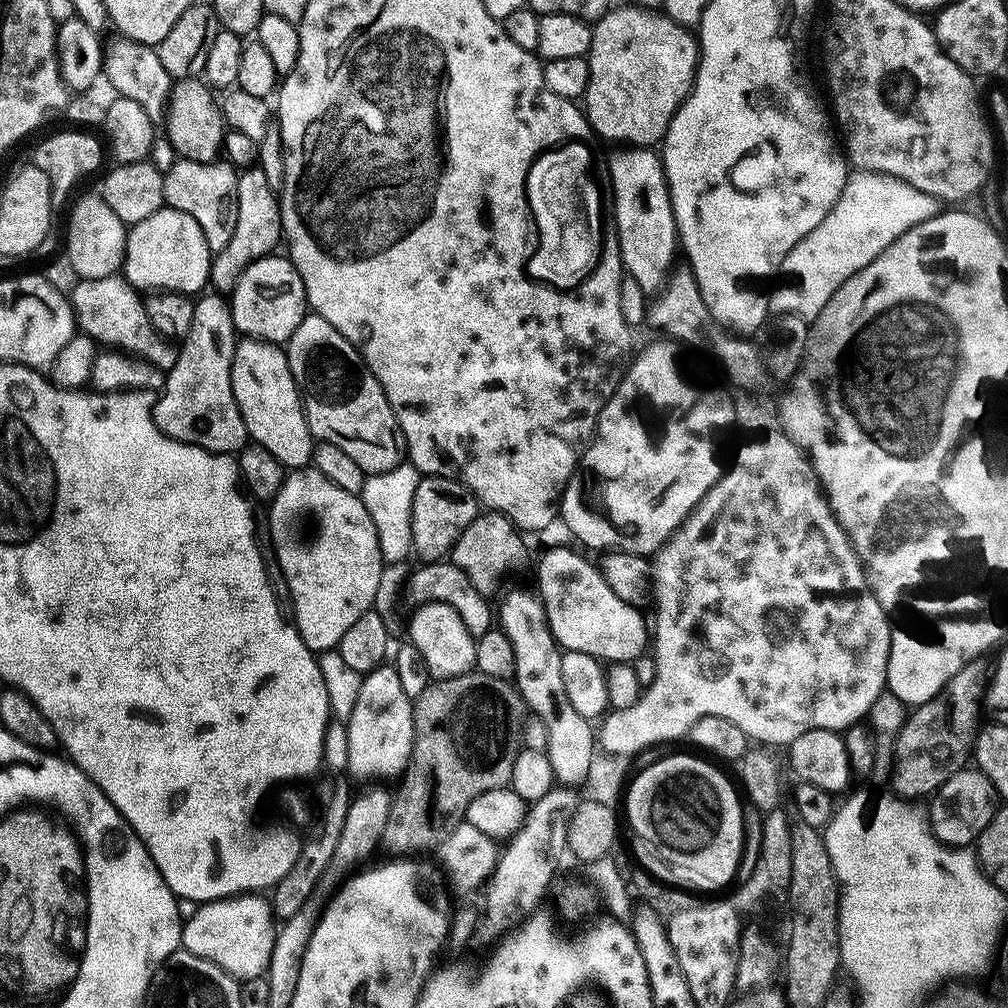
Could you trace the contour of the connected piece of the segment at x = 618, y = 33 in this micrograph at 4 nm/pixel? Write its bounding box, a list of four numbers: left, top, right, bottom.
[582,8,700,146]

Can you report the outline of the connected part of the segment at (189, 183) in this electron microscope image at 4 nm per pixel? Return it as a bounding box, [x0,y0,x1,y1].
[164,158,238,254]

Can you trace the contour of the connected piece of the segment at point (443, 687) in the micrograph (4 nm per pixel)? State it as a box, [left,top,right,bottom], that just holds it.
[383,670,526,858]

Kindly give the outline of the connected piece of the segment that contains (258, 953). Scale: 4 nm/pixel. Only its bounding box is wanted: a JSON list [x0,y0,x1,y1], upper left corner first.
[183,894,278,982]

